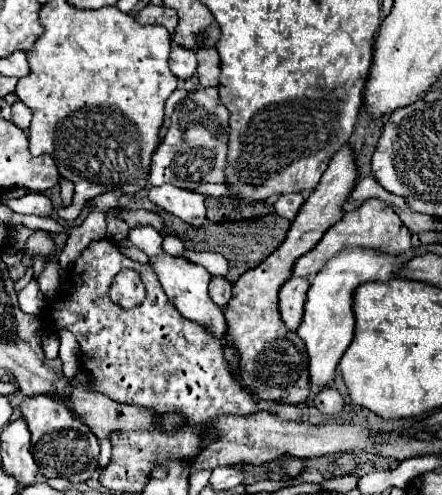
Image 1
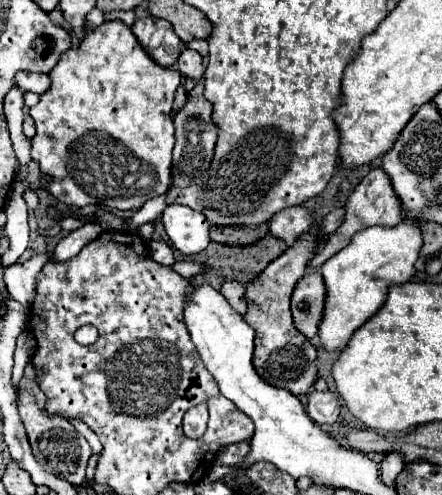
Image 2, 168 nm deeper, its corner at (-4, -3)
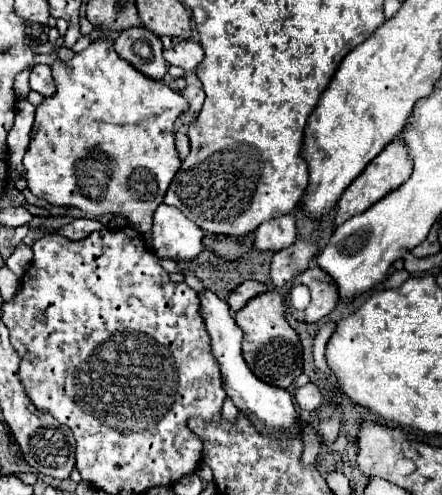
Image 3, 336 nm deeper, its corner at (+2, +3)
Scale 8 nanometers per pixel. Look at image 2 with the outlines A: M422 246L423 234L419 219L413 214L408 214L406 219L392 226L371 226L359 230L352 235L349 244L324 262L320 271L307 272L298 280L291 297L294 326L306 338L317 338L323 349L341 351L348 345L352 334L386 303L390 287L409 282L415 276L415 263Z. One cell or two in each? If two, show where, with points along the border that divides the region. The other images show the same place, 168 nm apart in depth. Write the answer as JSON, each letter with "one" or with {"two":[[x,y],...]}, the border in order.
{"A":{"two":[[318,271],[321,273],[326,294],[324,297],[323,314],[319,321],[316,337]]}}

